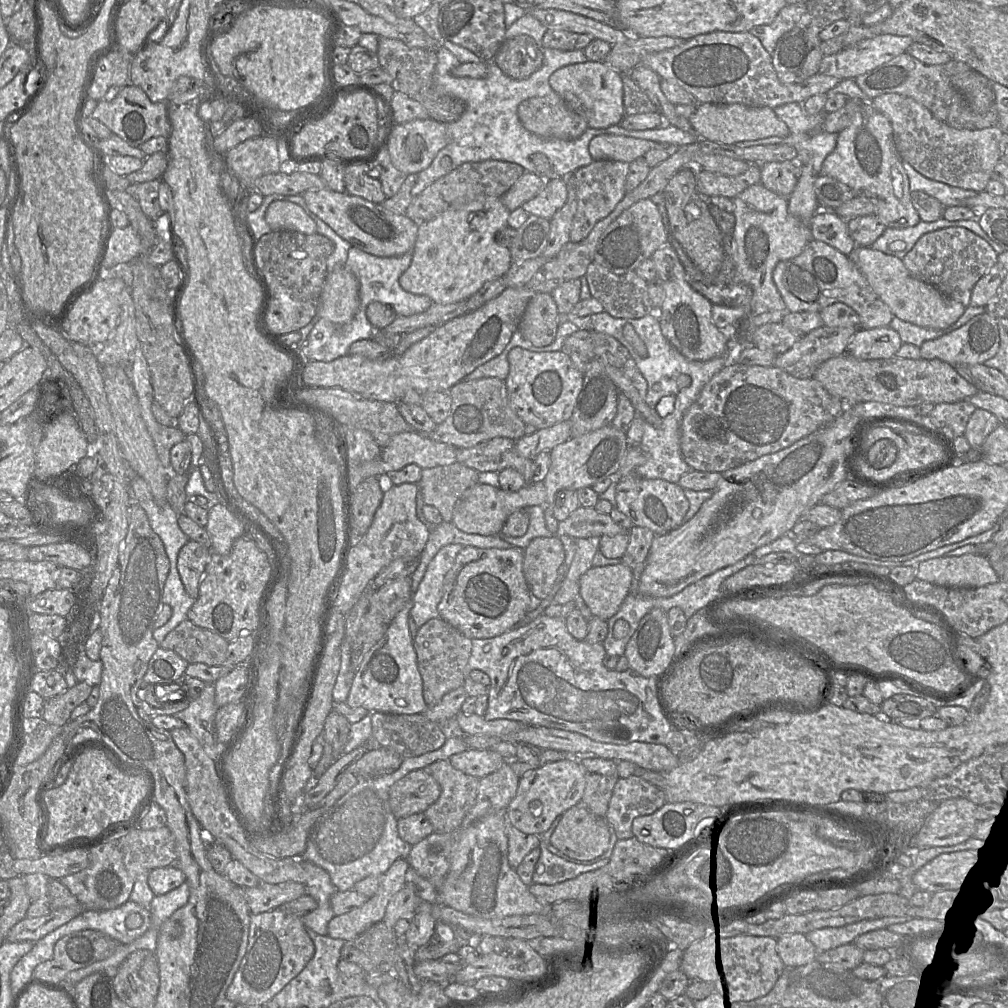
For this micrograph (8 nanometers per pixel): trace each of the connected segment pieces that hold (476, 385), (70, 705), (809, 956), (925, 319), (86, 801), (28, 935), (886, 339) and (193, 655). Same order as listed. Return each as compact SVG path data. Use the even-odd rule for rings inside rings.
M495 377L480 378L454 384L449 389L451 408L447 418L426 434L437 442L456 448L470 448L495 437L518 440L525 435L525 423L515 414L508 404L505 381Z
M77 682L64 692L44 701L42 718L49 724L63 726L70 720L72 711L81 703L86 702L92 686L85 682Z
M794 933L777 939L777 952L786 968L794 968L815 960L818 951L804 934Z
M856 247L848 257L892 314L903 321L923 328L942 330L954 324L965 311L960 302L946 297L934 286L914 278L902 260L894 256L871 247Z
M89 749L73 763L67 779L44 794L48 829L46 847L55 847L79 837L94 837L113 823L132 819L148 793L147 781L122 773L98 749Z
M81 904L72 907L53 909L49 914L29 918L25 917L16 923L7 934L10 942L36 942L59 926L80 915L84 911Z
M889 326L860 329L850 340L846 353L859 360L889 359L902 344L900 335Z
M189 619L169 632L159 644L172 650L189 664L221 666L226 660L229 642L220 635L193 624Z

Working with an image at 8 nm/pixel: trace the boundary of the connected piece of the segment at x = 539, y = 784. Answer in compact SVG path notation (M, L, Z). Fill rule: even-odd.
M565 758L545 763L520 777L516 795L506 809L507 820L525 834L541 835L558 816L581 802L585 786L584 771L576 759Z

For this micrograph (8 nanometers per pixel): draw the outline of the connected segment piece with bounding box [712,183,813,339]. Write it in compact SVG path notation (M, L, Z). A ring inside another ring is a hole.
M761 183L749 186L733 198L732 201L734 204L732 214L735 217L733 236L736 242L736 273L738 281L743 282L752 288L753 296L749 306L712 306L714 322L721 320L727 321L728 323L726 328L720 329L727 333L728 339L730 332L738 329L743 323L749 321L756 315L768 311L787 310L773 281L773 271L779 262L788 261L798 256L803 251L806 244L813 240L810 227L789 213L788 199L768 190Z

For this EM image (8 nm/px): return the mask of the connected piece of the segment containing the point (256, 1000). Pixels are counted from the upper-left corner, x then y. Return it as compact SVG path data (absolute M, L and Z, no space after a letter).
M279 908L251 914L246 954L227 989L227 999L236 1004L260 1006L295 978L314 953L314 943L301 917Z

